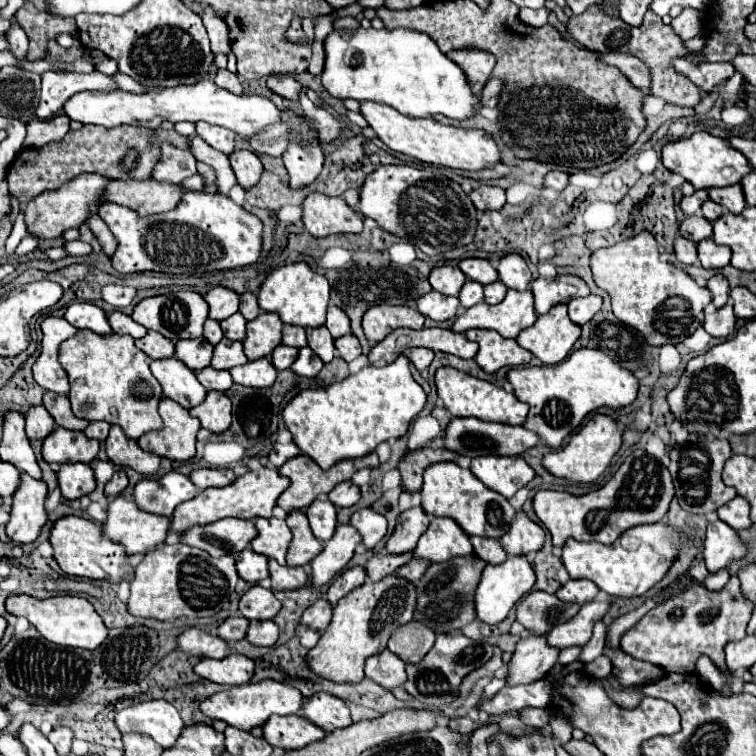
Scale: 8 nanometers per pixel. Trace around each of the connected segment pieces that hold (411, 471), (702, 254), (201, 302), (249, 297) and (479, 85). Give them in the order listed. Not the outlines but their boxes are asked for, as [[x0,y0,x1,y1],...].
[[397,446,455,492],[697,238,731,268],[133,290,209,342],[239,292,261,320],[447,50,495,94]]

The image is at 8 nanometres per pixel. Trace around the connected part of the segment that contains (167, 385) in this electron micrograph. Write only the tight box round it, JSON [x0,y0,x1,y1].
[151,358,205,408]

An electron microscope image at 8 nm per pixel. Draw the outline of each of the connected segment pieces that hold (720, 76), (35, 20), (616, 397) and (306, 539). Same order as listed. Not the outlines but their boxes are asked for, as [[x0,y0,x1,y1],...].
[[671,58,735,92],[15,2,77,60],[507,348,639,448],[285,510,323,566]]

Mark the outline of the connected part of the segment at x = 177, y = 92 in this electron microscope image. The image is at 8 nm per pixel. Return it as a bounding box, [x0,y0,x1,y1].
[63,76,281,140]

